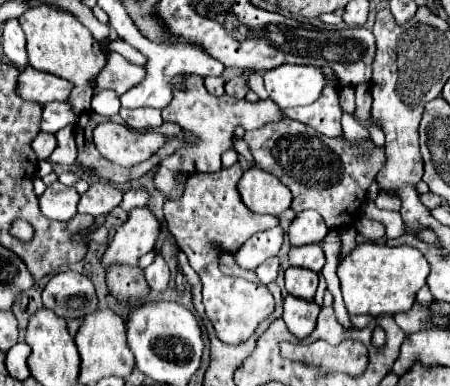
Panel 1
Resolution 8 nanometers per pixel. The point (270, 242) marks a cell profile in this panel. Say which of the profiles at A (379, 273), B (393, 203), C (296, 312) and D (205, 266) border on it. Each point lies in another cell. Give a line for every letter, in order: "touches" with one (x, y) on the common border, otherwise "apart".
A: apart
B: apart
C: apart
D: touches (254, 234)

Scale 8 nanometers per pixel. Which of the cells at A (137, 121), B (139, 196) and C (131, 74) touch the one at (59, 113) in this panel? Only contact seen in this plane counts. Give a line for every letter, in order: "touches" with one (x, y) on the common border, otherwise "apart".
A: apart
B: apart
C: apart

